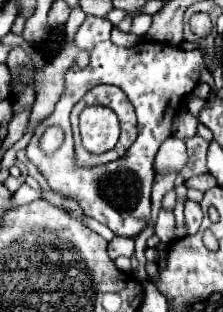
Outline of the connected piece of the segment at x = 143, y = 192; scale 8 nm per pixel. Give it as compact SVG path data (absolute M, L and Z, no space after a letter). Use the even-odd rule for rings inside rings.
M86 16L84 24L70 38L68 34L56 34L38 46L38 52L44 56L48 48L60 50L66 44L86 50L90 54L90 64L86 68L68 68L66 88L56 102L54 112L34 126L32 140L26 148L28 160L42 172L52 192L58 192L66 198L72 198L80 204L84 214L106 224L114 234L134 238L150 220L150 190L154 182L154 156L160 144L172 136L172 122L176 112L182 106L182 98L200 84L200 74L206 70L204 54L200 50L182 50L174 46L164 46L158 42L138 42L132 48L118 48L110 42L112 22L98 16ZM94 84L114 84L124 90L132 102L138 118L138 136L128 148L124 158L98 164L98 166L78 166L74 154L74 138L70 130L70 110L72 106L94 86ZM48 124L58 124L64 128L66 138L58 152L44 156L38 148L38 138Z

